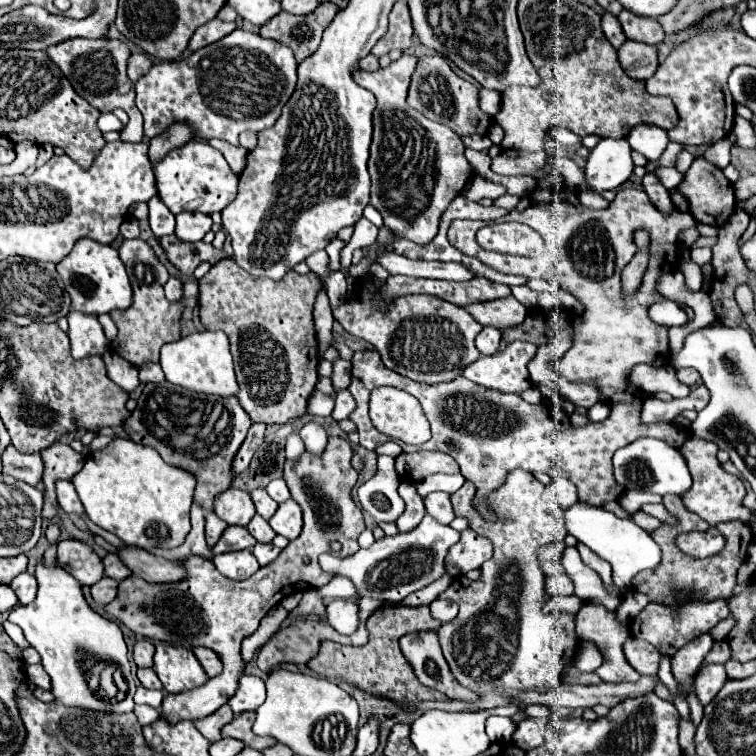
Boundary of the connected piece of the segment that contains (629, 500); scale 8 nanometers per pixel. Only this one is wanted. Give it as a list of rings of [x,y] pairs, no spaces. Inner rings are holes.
[[[627,492],[619,500],[619,504],[627,510],[627,514],[637,512],[647,502],[661,502],[661,496],[649,494],[649,492]]]

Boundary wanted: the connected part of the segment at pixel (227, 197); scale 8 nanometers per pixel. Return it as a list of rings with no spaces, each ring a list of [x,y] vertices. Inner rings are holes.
[[[187,142],[181,148],[173,148],[167,158],[159,160],[153,166],[153,174],[157,180],[157,196],[161,202],[173,212],[203,212],[213,214],[221,212],[229,206],[237,196],[239,178],[227,166],[227,160],[219,150],[209,146],[207,142]]]

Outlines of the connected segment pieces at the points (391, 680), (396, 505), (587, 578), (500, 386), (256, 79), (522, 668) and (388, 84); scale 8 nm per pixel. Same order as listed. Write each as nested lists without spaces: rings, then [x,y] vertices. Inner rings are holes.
[[[403,604],[381,606],[367,620],[367,628],[369,628],[371,636],[365,646],[343,646],[343,644],[331,642],[331,640],[323,640],[319,654],[307,666],[313,672],[317,672],[319,676],[343,678],[345,682],[355,684],[369,694],[389,698],[393,702],[415,704],[415,702],[423,702],[423,700],[443,700],[447,696],[443,696],[439,690],[431,690],[419,682],[411,664],[407,662],[407,658],[401,654],[401,648],[399,648],[401,636],[405,636],[409,632],[437,630],[439,626],[441,624],[431,616],[427,606],[417,606],[417,608],[403,606]]]
[[[379,456],[377,474],[357,488],[359,502],[365,512],[369,512],[375,522],[395,522],[403,510],[405,502],[397,492],[399,476],[395,472],[395,458]]]
[[[567,548],[565,558],[563,558],[563,566],[575,584],[575,594],[583,602],[595,602],[595,604],[603,604],[607,610],[617,610],[619,598],[611,598],[605,592],[605,586],[603,586],[599,574],[595,574],[595,570],[591,570],[589,566],[585,566],[581,562],[577,550]]]
[[[513,340],[495,356],[481,356],[463,370],[463,376],[499,392],[521,394],[531,386],[527,362],[535,356],[537,346],[525,340]]]
[[[237,28],[225,38],[221,38],[215,44],[209,44],[193,54],[189,54],[185,60],[179,62],[159,62],[153,64],[151,70],[141,76],[135,82],[137,92],[137,108],[143,114],[143,134],[147,138],[153,138],[167,130],[173,122],[187,122],[197,138],[221,138],[229,144],[239,144],[239,134],[243,130],[255,130],[261,132],[279,118],[281,108],[291,98],[297,82],[297,60],[291,52],[291,48],[261,38],[255,32]]]
[[[513,470],[507,474],[505,484],[493,494],[493,500],[497,504],[497,512],[505,518],[505,522],[483,522],[475,508],[471,506],[475,496],[475,486],[465,480],[465,484],[451,494],[451,504],[455,516],[465,516],[469,522],[469,528],[475,532],[487,536],[493,542],[493,558],[487,560],[487,568],[481,566],[481,578],[475,582],[469,582],[469,586],[463,586],[461,580],[453,580],[451,586],[441,594],[441,598],[453,600],[459,604],[459,614],[451,622],[443,624],[439,628],[439,644],[443,648],[443,656],[451,666],[451,672],[455,678],[475,690],[477,694],[485,694],[487,690],[493,690],[495,686],[503,688],[515,688],[515,690],[531,690],[533,688],[555,688],[566,684],[562,679],[562,668],[577,656],[579,650],[579,638],[575,634],[575,614],[569,612],[553,612],[545,614],[543,606],[547,602],[545,594],[545,572],[539,566],[537,550],[551,542],[561,542],[565,538],[563,522],[555,518],[555,514],[563,514],[559,506],[551,500],[543,500],[543,484],[535,480],[533,474],[525,470]],[[531,586],[541,586],[539,592],[529,590]]]
[[[403,54],[399,60],[377,72],[355,70],[353,80],[377,98],[369,156],[371,204],[381,212],[385,226],[393,234],[425,246],[435,238],[443,210],[447,210],[449,202],[463,192],[475,172],[463,156],[465,146],[461,138],[447,126],[425,118],[405,102],[415,66],[417,56]]]

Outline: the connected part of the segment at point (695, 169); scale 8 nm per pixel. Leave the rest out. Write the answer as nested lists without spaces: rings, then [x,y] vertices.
[[[695,158],[677,190],[685,196],[689,212],[697,218],[697,222],[723,226],[735,212],[733,186],[721,170],[705,158]]]

